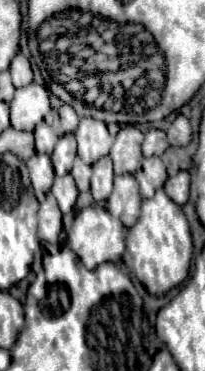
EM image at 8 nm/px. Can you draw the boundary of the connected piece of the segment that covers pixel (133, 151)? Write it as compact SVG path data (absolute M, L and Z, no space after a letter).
M127 126L119 130L115 144L111 148L111 160L115 166L115 174L135 174L141 168L141 144L143 144L143 134L135 126Z

